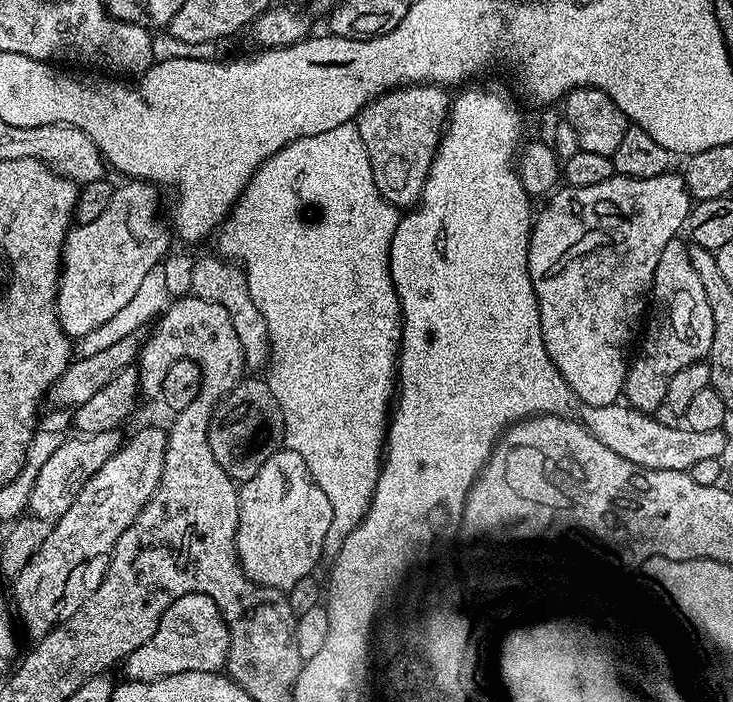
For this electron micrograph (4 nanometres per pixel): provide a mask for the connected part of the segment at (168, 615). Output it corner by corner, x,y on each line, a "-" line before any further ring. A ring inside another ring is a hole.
191,592
165,607
154,634
123,661
128,680
150,682
183,672
220,672
228,663
228,627
214,602
206,594

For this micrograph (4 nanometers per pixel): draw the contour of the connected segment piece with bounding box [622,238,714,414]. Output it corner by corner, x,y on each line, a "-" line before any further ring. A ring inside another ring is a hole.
677,238
666,242
666,247
662,249
662,254
658,254
658,266
654,270
652,289
650,293
650,314
652,310
652,317
648,320
648,333
644,336
644,341
640,344
640,349
631,357
628,364
628,372
625,374
625,384
623,390
623,399
627,401
631,407
636,408
640,412
647,412
655,414
658,408
664,404
666,398
666,389
670,386
670,382
674,378
674,374
678,374
678,370
682,370
682,366
690,366
694,362
705,359
708,353
712,350
712,343
714,342
714,314
710,314
710,302
706,302
706,290
702,290
702,281
698,278
698,270
694,270
692,265
692,258
688,253
689,245
683,244
683,239

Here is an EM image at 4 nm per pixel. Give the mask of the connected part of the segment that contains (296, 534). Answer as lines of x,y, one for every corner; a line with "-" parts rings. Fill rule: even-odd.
286,446
281,447
280,451
270,454
270,458
262,462
258,474
239,485
238,491
240,509
236,531
236,556
245,574
259,584
281,590
292,588
298,578
313,575
317,571
315,568
320,555
326,552
324,539
330,528
332,511
330,498
326,498
326,494
322,494
322,490
312,480
310,470
306,470
306,462
302,462
302,454

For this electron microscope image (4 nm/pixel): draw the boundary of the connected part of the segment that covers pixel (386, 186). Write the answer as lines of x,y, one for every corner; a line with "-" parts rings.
409,84
384,92
356,117
354,123
368,151
378,190
397,209
407,210
417,203
424,189
436,148
448,122
450,96
435,84

